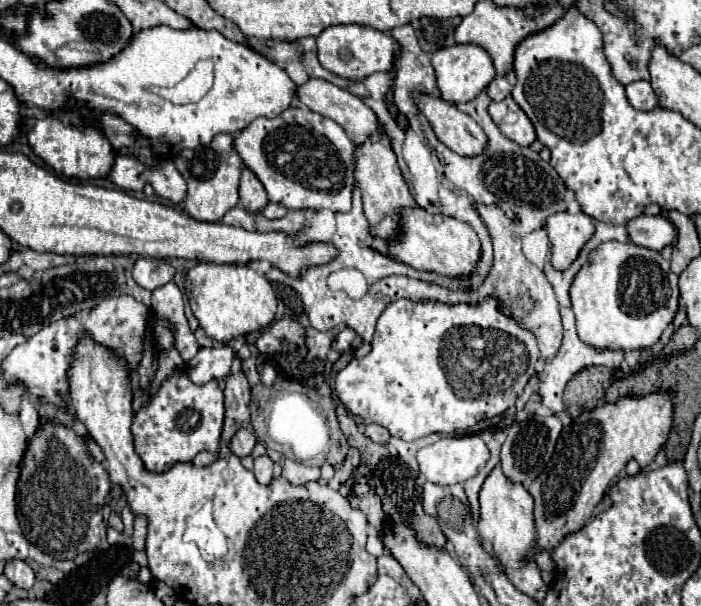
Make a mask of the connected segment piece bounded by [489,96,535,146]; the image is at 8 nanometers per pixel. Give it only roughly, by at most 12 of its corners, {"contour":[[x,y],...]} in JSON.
{"contour":[[509,96],[489,104],[499,130],[519,146],[535,140],[525,112]]}

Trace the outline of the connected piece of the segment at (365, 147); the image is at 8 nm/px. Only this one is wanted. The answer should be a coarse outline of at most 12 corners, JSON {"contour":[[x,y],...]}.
{"contour":[[389,142],[355,146],[355,182],[373,236],[391,240],[395,210],[417,206]]}

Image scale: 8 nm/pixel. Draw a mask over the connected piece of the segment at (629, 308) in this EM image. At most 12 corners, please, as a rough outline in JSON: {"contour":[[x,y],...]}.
{"contour":[[603,242],[573,278],[579,338],[651,348],[679,304],[659,252]]}

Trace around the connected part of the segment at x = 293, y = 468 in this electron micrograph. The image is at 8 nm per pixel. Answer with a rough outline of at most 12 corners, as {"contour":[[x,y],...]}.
{"contour":[[287,458],[283,478],[293,484],[319,480],[319,468]]}

